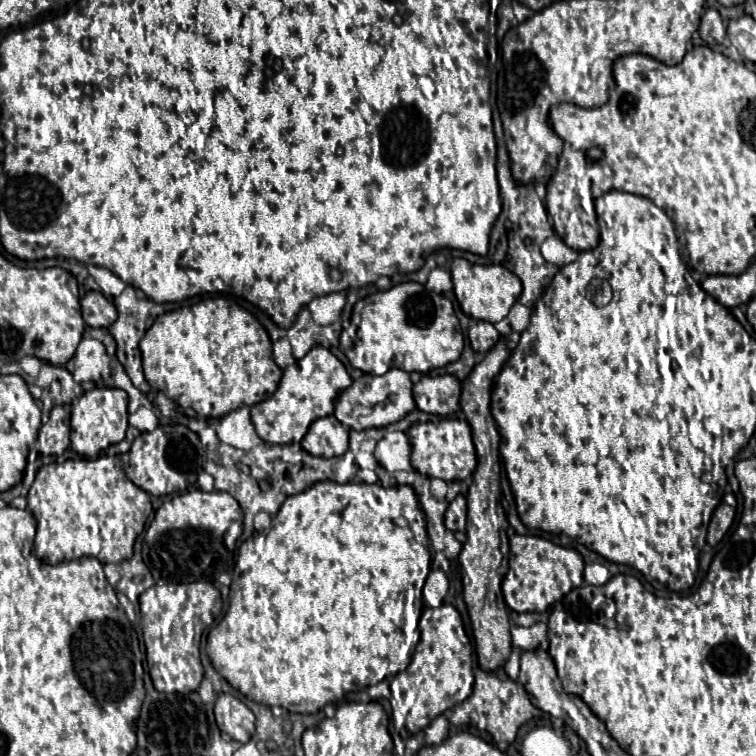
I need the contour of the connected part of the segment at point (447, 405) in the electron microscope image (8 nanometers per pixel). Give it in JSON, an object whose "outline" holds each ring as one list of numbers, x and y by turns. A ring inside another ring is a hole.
{"outline":[[424,375,412,389,416,407,424,413,452,415,460,407,460,381,454,375]]}

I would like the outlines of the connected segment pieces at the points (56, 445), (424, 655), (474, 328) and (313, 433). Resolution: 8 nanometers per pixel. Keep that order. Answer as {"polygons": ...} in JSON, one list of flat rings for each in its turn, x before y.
{"polygons":[[[56,405,50,413,50,421,40,427,37,439,39,453,45,456,59,456,70,444,70,413]],[[452,605,425,608,419,620,420,641,416,653,404,671,390,683,392,721,395,731,407,729,412,735,430,725,434,717,462,703,474,685,473,646,464,630,462,619]],[[476,321,468,329,468,337,470,337,470,345,476,353,486,353,498,343,500,333,496,331,496,327,492,323]],[[322,417,312,423,308,433,302,439,302,447,312,455,336,457,348,449,346,427,334,417]]]}

